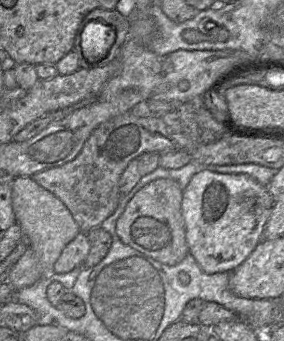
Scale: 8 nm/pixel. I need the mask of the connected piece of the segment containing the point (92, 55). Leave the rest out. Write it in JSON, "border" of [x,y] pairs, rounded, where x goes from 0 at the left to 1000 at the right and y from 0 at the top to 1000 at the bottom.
{"border":[[[356,62],[306,67],[278,97],[289,158],[310,182],[345,182],[384,152],[408,117],[405,85]]]}

